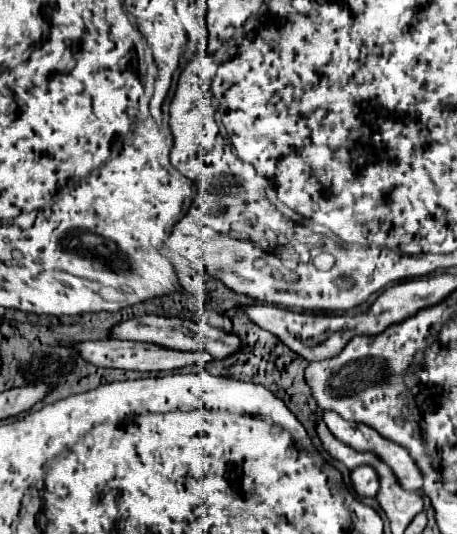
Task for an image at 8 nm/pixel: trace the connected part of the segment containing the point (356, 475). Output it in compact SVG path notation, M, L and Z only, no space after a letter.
M362 465L350 473L350 481L354 491L360 497L376 497L378 493L378 475L374 475L374 469L368 465Z

